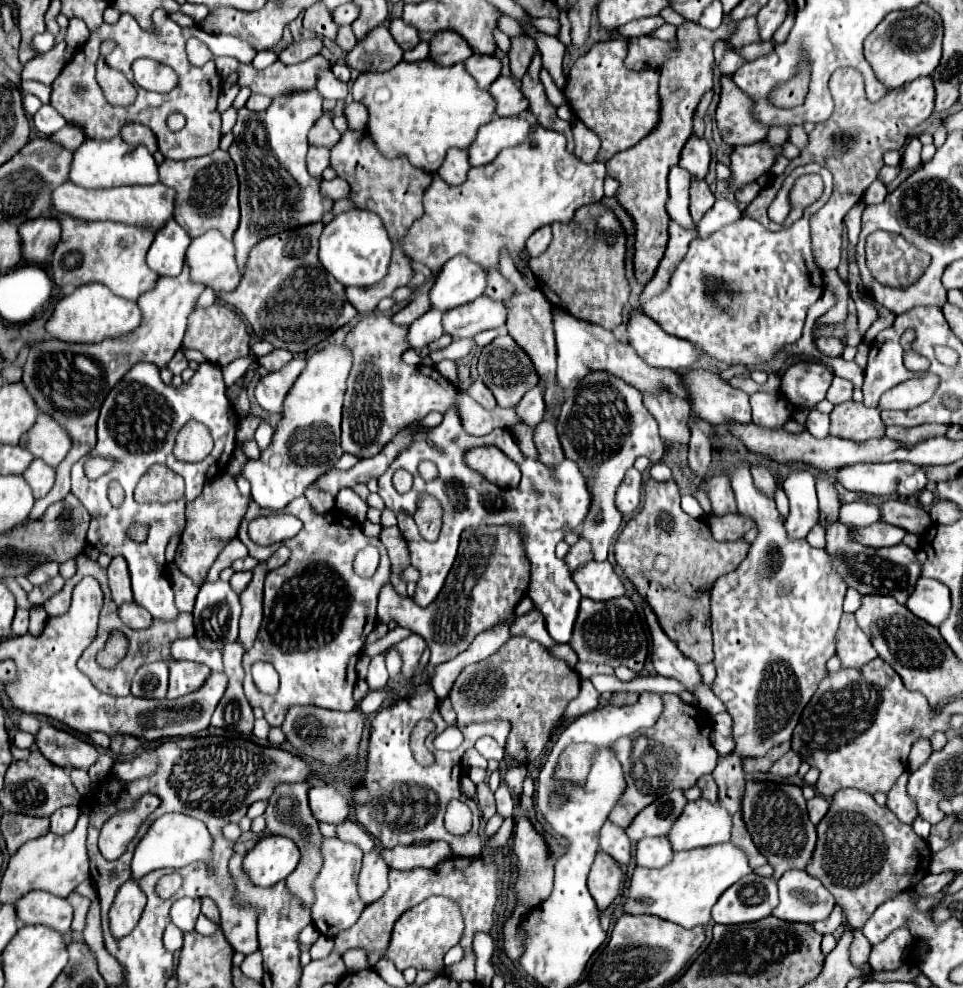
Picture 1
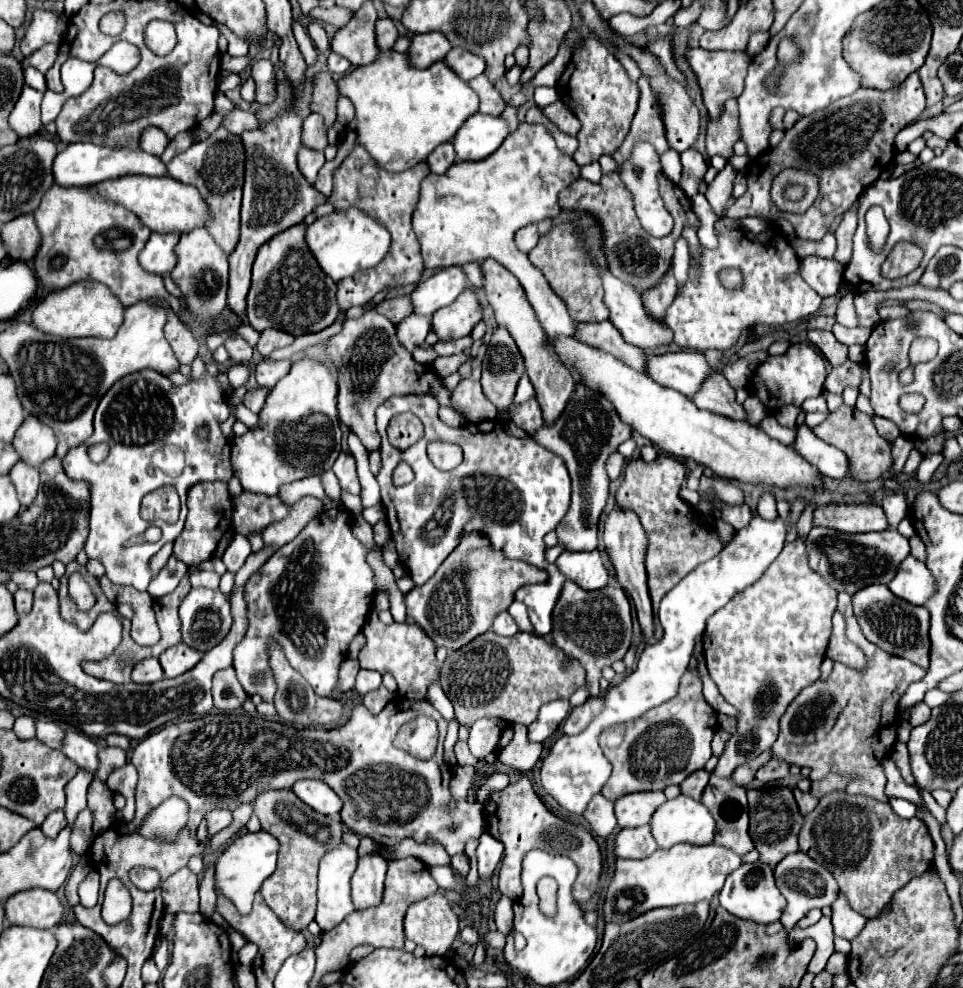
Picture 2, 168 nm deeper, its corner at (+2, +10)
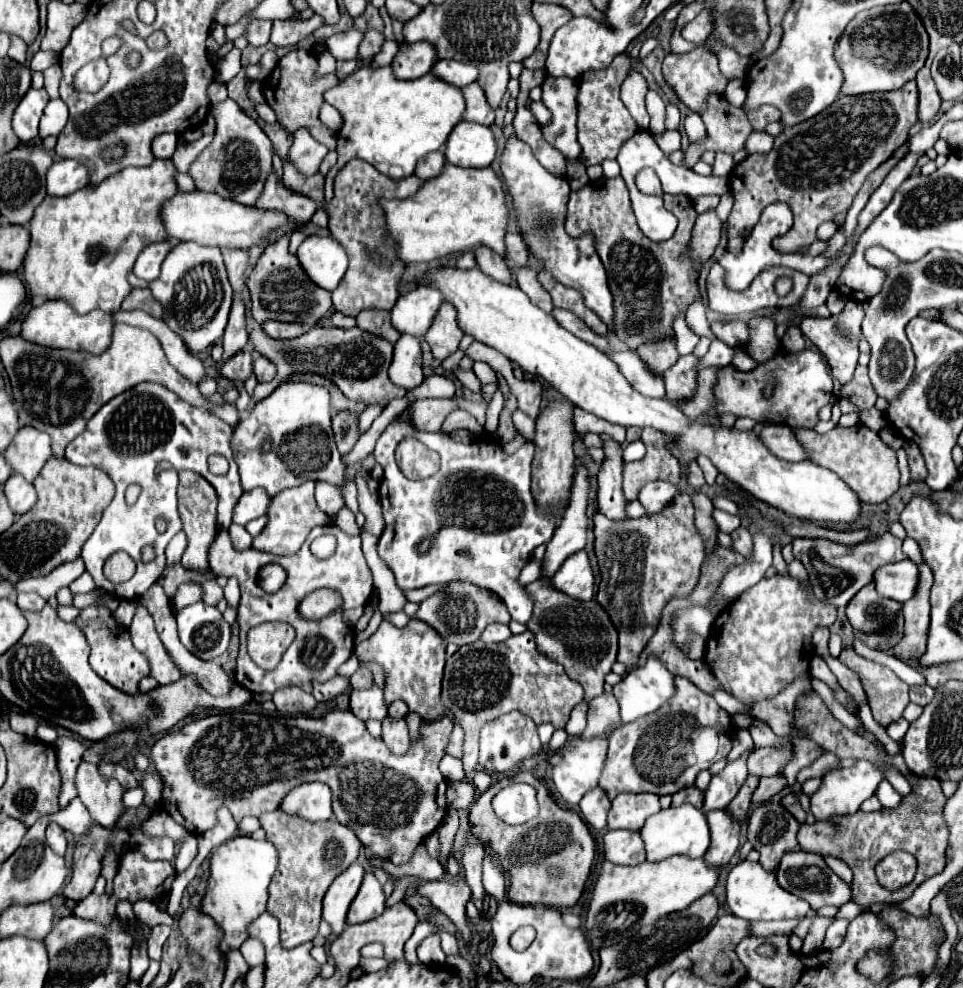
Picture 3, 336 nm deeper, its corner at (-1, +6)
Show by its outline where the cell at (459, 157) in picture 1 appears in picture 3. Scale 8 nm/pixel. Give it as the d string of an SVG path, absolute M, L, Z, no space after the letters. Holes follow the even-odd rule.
M438 150L438 152L432 152L424 158L420 158L420 162L416 164L416 170L414 170L414 176L420 178L420 180L430 180L434 176L438 176L442 172L442 166L444 166L444 154Z

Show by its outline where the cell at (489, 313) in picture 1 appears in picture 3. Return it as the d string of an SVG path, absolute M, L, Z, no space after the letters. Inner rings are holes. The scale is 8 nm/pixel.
M444 302L440 306L440 310L436 312L430 330L426 332L426 342L432 348L432 354L436 360L444 360L448 358L452 352L456 352L460 338L464 336L464 332L460 330L460 326L456 324L456 310L452 308L452 304Z

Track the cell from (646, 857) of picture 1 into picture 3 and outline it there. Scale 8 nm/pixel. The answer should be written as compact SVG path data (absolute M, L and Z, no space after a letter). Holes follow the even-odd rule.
M608 830L604 834L604 858L612 864L640 864L644 862L644 842L638 832Z

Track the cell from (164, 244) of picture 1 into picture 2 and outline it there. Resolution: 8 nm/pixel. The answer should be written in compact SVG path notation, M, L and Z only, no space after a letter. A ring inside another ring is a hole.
M153 232L139 254L141 266L153 274L169 274L177 264L175 246L179 242L179 236L179 232Z

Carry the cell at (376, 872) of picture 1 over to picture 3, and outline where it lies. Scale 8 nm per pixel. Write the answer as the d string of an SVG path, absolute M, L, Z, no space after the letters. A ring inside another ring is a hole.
M366 872L360 892L356 894L356 898L350 904L346 924L360 924L360 922L380 916L384 912L384 902L386 902L386 896L384 896L380 882L376 880L374 874Z

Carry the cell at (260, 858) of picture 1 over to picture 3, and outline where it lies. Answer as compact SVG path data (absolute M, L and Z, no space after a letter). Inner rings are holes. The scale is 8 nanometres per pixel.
M236 836L220 844L210 858L208 888L202 898L200 910L208 914L222 930L220 952L236 950L248 940L248 924L252 924L268 902L268 884L278 866L278 852L268 840L254 840L252 836Z

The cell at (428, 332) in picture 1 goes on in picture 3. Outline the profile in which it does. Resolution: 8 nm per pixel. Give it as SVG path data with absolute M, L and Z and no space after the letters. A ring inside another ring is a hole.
M400 336L398 338L388 374L396 386L402 386L406 390L412 390L422 384L424 374L422 374L420 338L416 338L416 336Z

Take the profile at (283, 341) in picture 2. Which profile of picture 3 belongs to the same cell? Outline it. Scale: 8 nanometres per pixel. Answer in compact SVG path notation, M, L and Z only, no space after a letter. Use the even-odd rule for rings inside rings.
M268 320L264 322L264 330L272 336L272 338L296 338L302 334L302 326L296 322L274 322Z

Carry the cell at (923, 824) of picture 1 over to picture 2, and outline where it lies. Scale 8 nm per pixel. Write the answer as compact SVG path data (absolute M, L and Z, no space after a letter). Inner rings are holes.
M891 798L889 804L895 808L895 814L901 818L915 818L917 816L917 806L909 800L899 800L899 798Z

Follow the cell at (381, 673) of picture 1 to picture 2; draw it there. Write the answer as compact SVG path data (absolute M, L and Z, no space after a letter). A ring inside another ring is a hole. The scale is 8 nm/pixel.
M361 670L357 674L357 684L355 684L355 690L365 696L367 692L373 692L381 686L381 674L375 672L375 670Z

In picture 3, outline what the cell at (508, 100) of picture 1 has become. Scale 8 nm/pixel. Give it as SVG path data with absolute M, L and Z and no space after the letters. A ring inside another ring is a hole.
M472 82L472 84L468 84L468 86L460 88L460 90L462 90L464 100L466 100L466 110L462 114L462 120L484 124L484 126L492 126L494 110L488 106L482 88L476 82Z

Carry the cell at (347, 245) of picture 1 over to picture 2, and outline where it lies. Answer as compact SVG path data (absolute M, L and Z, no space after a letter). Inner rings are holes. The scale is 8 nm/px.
M349 208L345 212L331 212L329 216L317 218L307 228L305 240L311 252L317 256L317 262L321 262L323 272L339 282L347 276L353 276L355 272L375 268L389 252L391 234L379 220L375 220L365 210Z

